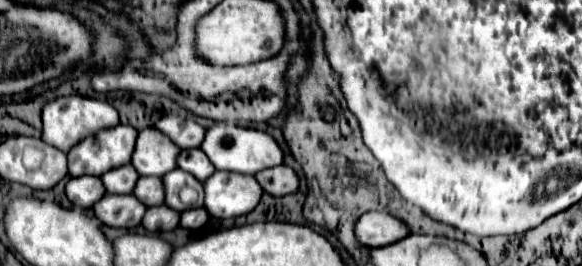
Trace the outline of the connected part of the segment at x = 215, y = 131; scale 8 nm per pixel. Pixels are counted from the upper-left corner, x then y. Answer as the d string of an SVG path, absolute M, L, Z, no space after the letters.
M215 123L201 145L201 149L207 153L211 163L221 171L235 171L245 175L257 175L263 169L271 169L283 163L283 151L279 143L265 131L257 129L245 129L231 123Z

